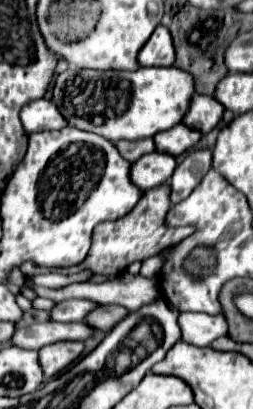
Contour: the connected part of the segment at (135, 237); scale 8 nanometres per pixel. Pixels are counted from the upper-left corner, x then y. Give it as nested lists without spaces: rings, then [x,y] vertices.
[[[162,184],[158,188],[150,188],[144,192],[144,196],[140,198],[140,202],[124,216],[118,218],[114,222],[102,222],[94,228],[92,234],[92,246],[88,256],[84,258],[82,264],[78,266],[70,266],[70,268],[42,268],[34,262],[26,262],[20,266],[24,276],[36,276],[36,274],[46,274],[46,272],[60,272],[60,274],[76,274],[76,272],[92,272],[92,274],[102,274],[102,276],[120,276],[128,264],[136,262],[136,260],[146,260],[150,256],[156,256],[158,252],[162,252],[164,248],[180,242],[182,238],[186,238],[188,234],[192,234],[190,228],[166,228],[164,226],[164,216],[170,208],[170,186]]]

